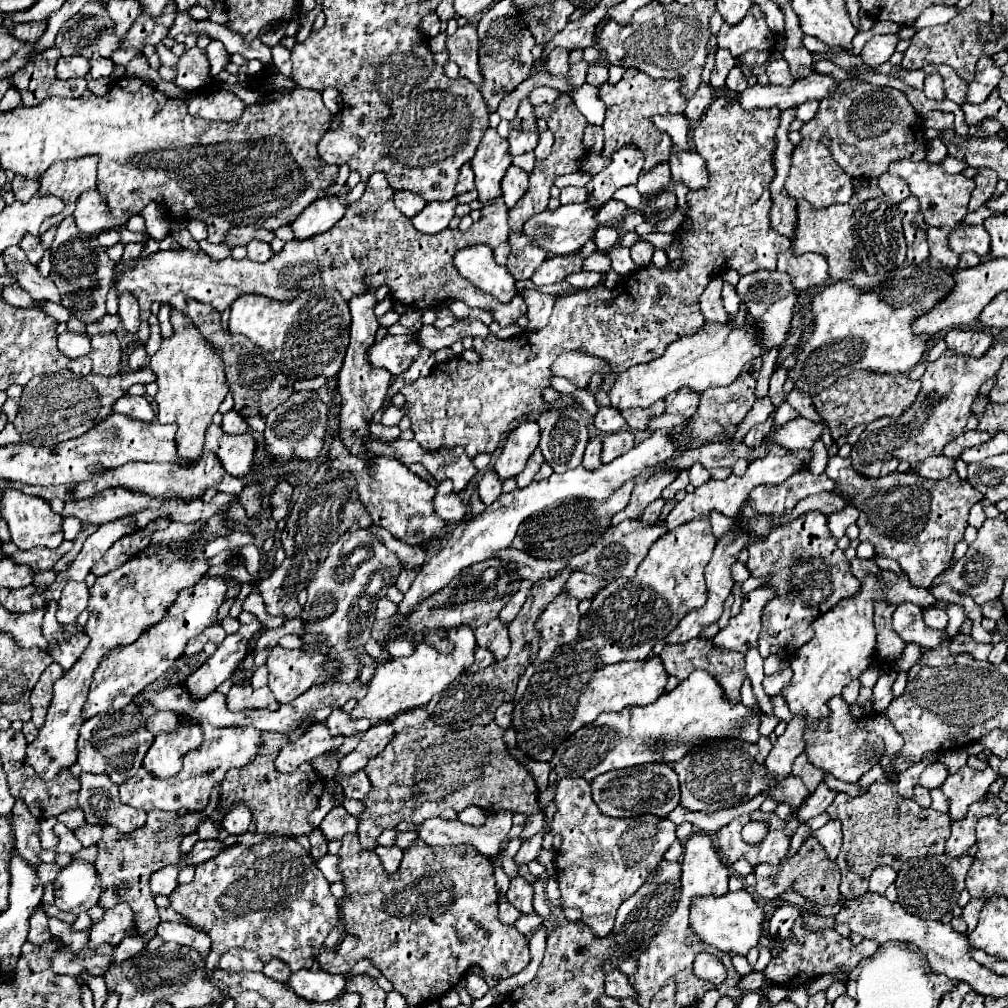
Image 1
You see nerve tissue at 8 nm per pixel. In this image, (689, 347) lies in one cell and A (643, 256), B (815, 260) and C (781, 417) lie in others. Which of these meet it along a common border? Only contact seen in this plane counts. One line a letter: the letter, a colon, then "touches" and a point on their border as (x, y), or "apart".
A: apart
B: touches (790, 280)
C: apart

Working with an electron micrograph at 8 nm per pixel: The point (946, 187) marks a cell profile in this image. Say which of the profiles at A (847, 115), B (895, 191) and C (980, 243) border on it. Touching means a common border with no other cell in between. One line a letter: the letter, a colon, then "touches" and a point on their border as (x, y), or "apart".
A: touches (903, 159)
B: touches (902, 180)
C: touches (956, 225)

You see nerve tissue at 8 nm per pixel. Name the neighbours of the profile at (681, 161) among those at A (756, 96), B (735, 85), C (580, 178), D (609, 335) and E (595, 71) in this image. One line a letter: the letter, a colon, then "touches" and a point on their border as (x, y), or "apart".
A: apart
B: apart
C: apart
D: touches (705, 169)
E: apart

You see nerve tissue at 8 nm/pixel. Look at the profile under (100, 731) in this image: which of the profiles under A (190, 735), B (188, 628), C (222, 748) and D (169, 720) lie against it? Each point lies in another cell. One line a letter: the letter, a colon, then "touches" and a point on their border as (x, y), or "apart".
A: touches (147, 750)
B: touches (113, 710)
C: touches (130, 777)
D: touches (147, 728)

